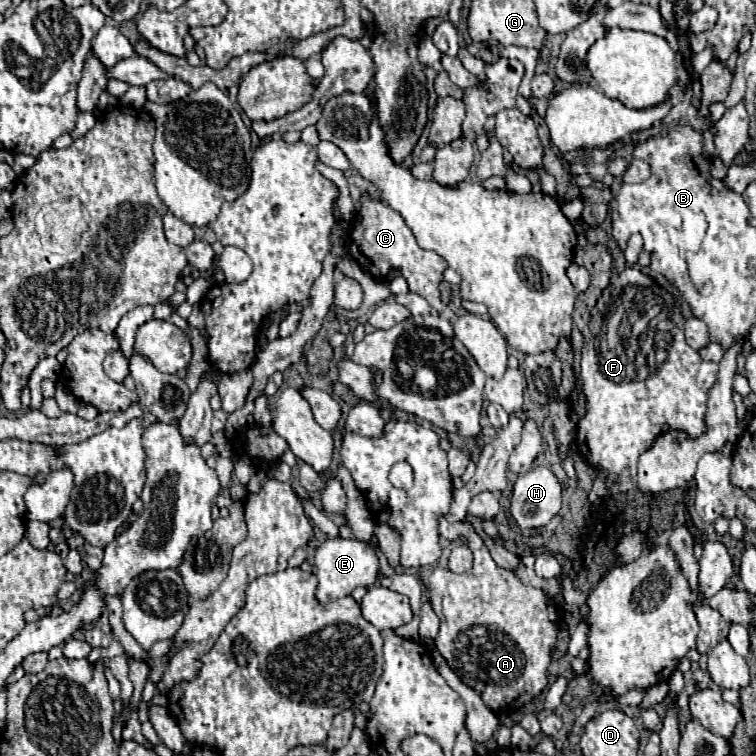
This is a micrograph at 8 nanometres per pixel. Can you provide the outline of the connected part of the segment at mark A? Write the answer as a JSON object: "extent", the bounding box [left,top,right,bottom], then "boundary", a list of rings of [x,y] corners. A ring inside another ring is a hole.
{"extent":[430,517,558,711],"boundary":[[[444,517],[439,521],[439,534],[449,541],[462,537],[468,539],[468,547],[474,555],[470,573],[452,573],[450,569],[434,569],[430,575],[430,603],[440,619],[440,633],[434,639],[436,649],[454,669],[454,673],[472,689],[476,689],[482,701],[492,711],[512,711],[528,705],[548,685],[548,665],[558,633],[558,617],[548,609],[550,601],[542,589],[524,585],[512,571],[498,567],[482,539],[472,531],[470,523],[448,523]]]}

